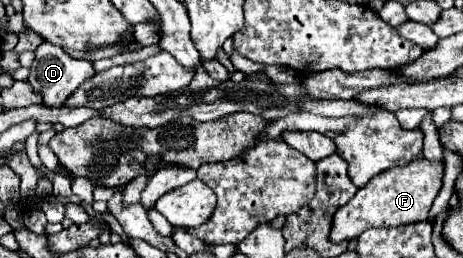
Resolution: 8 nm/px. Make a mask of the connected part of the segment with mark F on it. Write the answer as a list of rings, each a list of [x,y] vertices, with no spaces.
[[[426,158],[412,160],[402,168],[390,168],[374,176],[364,188],[360,188],[354,198],[338,208],[330,232],[330,240],[342,242],[360,236],[372,226],[402,226],[410,222],[422,222],[428,216],[428,210],[442,188],[444,164],[434,164]]]

